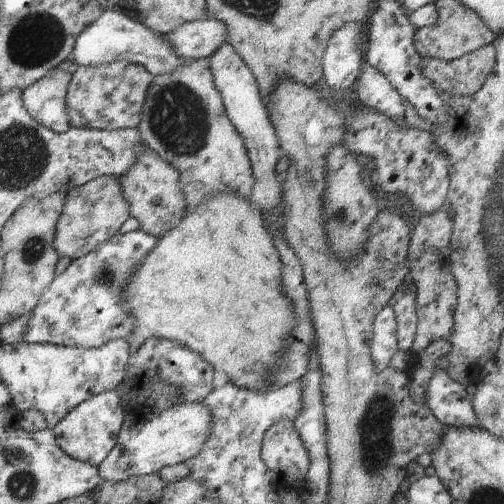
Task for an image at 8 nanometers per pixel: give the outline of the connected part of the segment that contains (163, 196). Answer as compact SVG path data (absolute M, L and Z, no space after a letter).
M148 145L143 146L139 160L131 166L130 171L119 179L130 205L130 215L137 219L144 232L161 238L186 216L187 198L180 173Z

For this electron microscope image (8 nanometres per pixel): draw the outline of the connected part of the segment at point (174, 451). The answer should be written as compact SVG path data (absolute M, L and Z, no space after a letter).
M202 403L183 404L169 410L153 410L146 405L137 410L130 409L126 423L119 434L118 447L98 467L105 481L123 482L135 476L160 473L165 466L188 463L193 456L202 452L203 444L210 439L213 418L210 410Z

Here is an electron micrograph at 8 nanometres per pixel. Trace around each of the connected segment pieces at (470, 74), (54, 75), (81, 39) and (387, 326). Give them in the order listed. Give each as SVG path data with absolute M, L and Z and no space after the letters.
M488 45L451 62L420 57L419 72L444 96L471 96L492 72L494 59L495 50Z
M55 69L45 78L35 82L23 91L23 104L31 114L46 128L63 134L72 128L67 94L72 83L69 72Z
M103 10L101 18L85 28L79 34L78 40L75 40L75 49L71 52L69 62L77 64L78 67L93 67L119 60L141 64L154 75L177 72L187 62L175 52L171 44L165 42L163 35L155 33L151 28L136 22L120 11Z
M391 307L381 308L372 319L371 338L369 338L369 356L375 374L388 368L391 356L395 354L396 344L395 316Z

